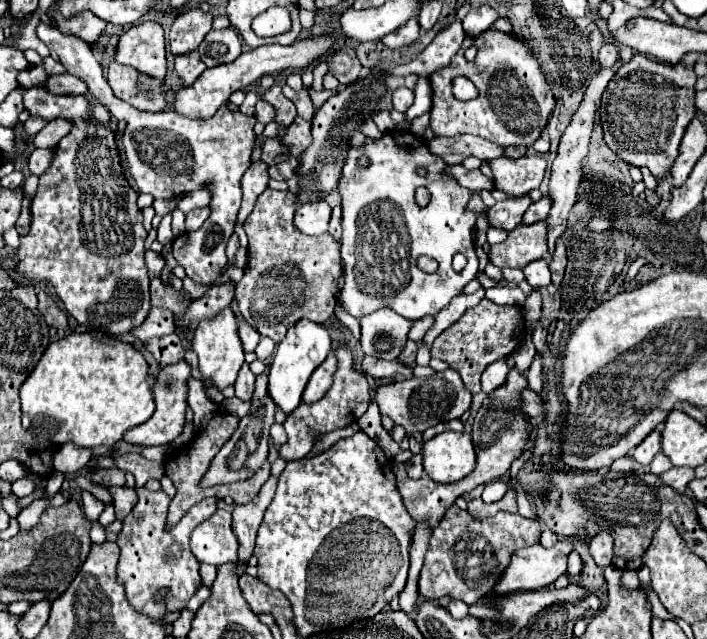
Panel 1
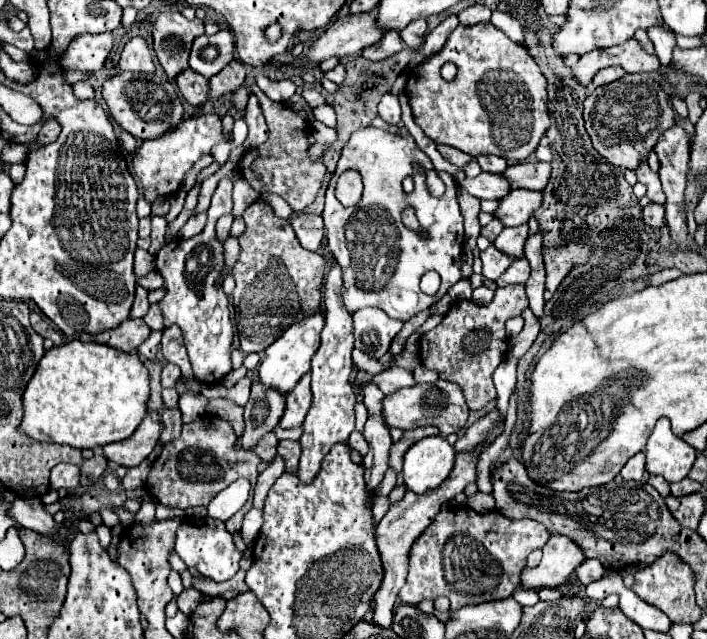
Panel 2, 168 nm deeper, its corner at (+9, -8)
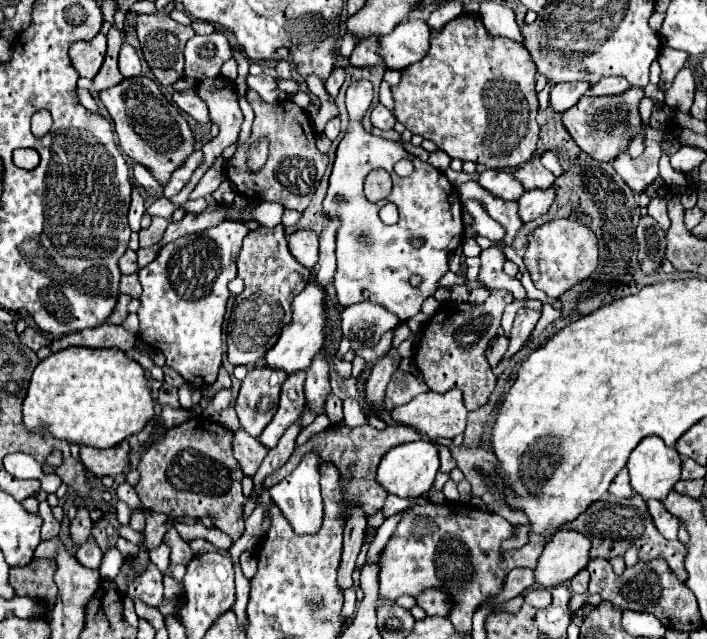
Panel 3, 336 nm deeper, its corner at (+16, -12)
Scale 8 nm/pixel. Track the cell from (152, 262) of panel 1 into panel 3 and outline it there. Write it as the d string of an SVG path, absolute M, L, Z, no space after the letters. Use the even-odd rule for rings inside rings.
M128 249L122 259L120 259L120 271L124 275L132 275L132 273L138 273L138 257L136 257L136 251Z

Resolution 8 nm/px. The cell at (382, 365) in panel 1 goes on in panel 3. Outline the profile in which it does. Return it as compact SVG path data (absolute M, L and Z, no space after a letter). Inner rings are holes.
M398 369L398 371L394 371L394 375L392 375L390 383L388 383L386 399L392 405L404 405L410 399L414 399L416 395L424 393L424 391L428 391L428 387L424 383L418 383L412 373L406 373L406 371Z

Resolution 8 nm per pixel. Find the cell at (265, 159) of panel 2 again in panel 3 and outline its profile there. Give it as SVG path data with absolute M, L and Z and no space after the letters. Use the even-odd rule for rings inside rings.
M248 89L246 99L252 105L254 115L256 115L254 125L252 125L252 135L230 159L230 165L226 165L226 177L232 181L236 191L248 199L274 201L274 203L284 205L284 209L296 209L298 213L302 213L308 207L308 203L324 175L324 169L328 165L328 157L324 153L320 153L314 145L316 133L310 125L310 119L306 115L306 111L300 109L298 105L294 105L292 101L270 105L270 103L262 101L260 95L252 89ZM260 139L270 141L268 161L260 171L250 171L246 165L246 161L248 161L246 153L248 153L250 145ZM290 159L294 163L284 163Z

